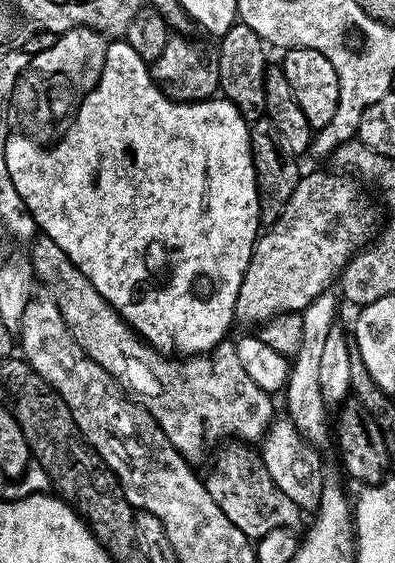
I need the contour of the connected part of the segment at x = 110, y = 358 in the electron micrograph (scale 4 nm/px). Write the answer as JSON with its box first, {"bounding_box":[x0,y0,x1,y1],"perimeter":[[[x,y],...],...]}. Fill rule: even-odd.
{"bounding_box":[29,235,276,463],"perimeter":[[[45,235],[35,236],[32,244],[29,246],[30,263],[34,268],[35,278],[40,282],[45,292],[52,299],[56,299],[56,307],[60,307],[60,315],[64,315],[66,329],[80,343],[80,347],[89,357],[108,375],[112,375],[115,381],[122,386],[123,390],[139,405],[146,408],[156,419],[156,423],[164,431],[164,435],[176,447],[178,454],[185,461],[194,463],[202,453],[202,444],[206,437],[226,437],[222,439],[237,439],[242,443],[258,443],[266,436],[271,425],[276,420],[274,414],[275,398],[269,393],[265,393],[260,387],[256,387],[256,382],[248,376],[248,371],[240,364],[240,355],[238,346],[233,340],[227,339],[221,341],[218,346],[211,349],[209,353],[199,353],[197,355],[187,356],[185,359],[179,359],[174,355],[167,355],[161,349],[155,349],[138,334],[129,323],[118,314],[111,305],[106,302],[104,295],[92,287],[92,283],[68,259],[56,243]]]}

